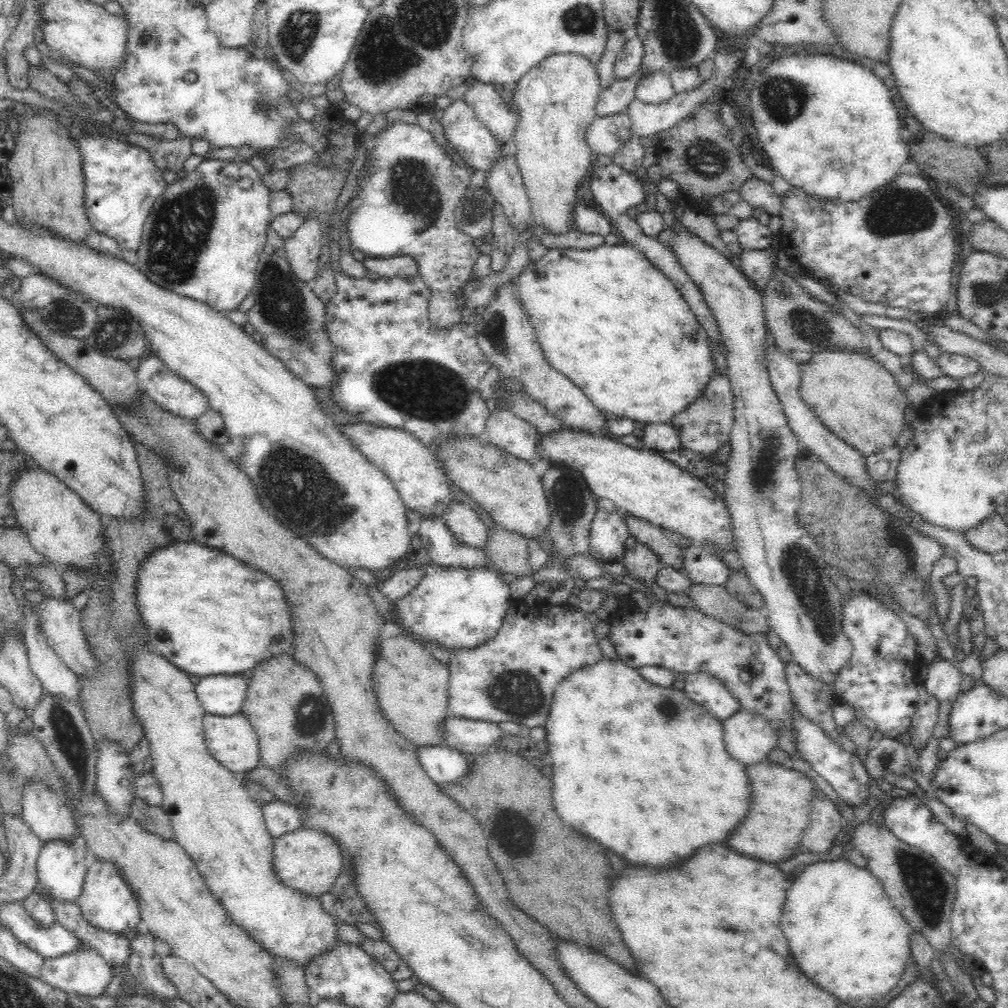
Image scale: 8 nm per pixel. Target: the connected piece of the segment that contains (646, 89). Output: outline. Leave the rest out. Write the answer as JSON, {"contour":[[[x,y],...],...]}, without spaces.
{"contour":[[[662,71],[648,73],[643,76],[635,90],[635,99],[640,100],[647,106],[664,104],[675,96],[670,77]]]}

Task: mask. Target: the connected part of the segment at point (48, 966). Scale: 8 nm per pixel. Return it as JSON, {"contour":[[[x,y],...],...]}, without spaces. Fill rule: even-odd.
{"contour":[[[78,942],[74,950],[57,957],[45,958],[41,966],[41,979],[54,988],[67,993],[100,996],[112,978],[110,965],[86,942]]]}

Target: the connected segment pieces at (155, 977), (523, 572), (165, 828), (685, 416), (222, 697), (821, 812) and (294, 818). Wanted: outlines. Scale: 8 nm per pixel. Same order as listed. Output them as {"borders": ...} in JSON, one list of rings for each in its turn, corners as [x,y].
{"borders":[[[[138,930],[134,938],[130,941],[130,956],[126,960],[128,970],[132,976],[152,994],[174,1000],[178,998],[176,987],[166,980],[162,965],[160,965],[160,955],[154,951],[155,937],[150,931]]],[[[496,526],[489,532],[483,549],[496,571],[510,573],[516,578],[534,578],[536,570],[530,566],[526,542],[527,538],[522,535]]],[[[134,797],[131,818],[134,818],[144,830],[151,834],[169,842],[176,841],[170,818],[160,806],[148,805],[140,797]]],[[[716,372],[703,393],[700,393],[700,396],[686,410],[671,420],[671,424],[679,435],[681,446],[704,456],[718,452],[730,440],[734,422],[733,402],[729,378]]],[[[238,674],[201,677],[195,685],[197,699],[204,710],[223,717],[241,712],[247,692],[248,682]]],[[[823,794],[812,802],[812,821],[809,822],[804,833],[804,852],[824,853],[830,851],[832,842],[840,832],[840,821],[842,821],[840,812],[828,800],[828,796]]],[[[272,800],[261,807],[267,829],[276,838],[302,827],[302,812],[280,800]]]]}

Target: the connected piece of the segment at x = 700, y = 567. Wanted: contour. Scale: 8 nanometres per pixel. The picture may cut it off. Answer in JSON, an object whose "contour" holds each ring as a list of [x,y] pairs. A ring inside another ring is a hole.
{"contour":[[[702,545],[683,549],[683,571],[687,580],[702,585],[725,585],[732,572],[718,554]]]}

